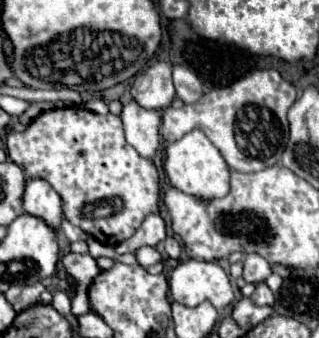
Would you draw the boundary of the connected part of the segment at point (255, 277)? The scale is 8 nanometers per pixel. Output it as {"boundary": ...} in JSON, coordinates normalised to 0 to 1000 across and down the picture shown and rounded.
{"boundary":[[[771,751],[771,763],[765,763],[765,811],[759,811],[771,834],[809,840],[809,834],[828,834],[846,811],[853,811],[853,793],[815,751]]]}

